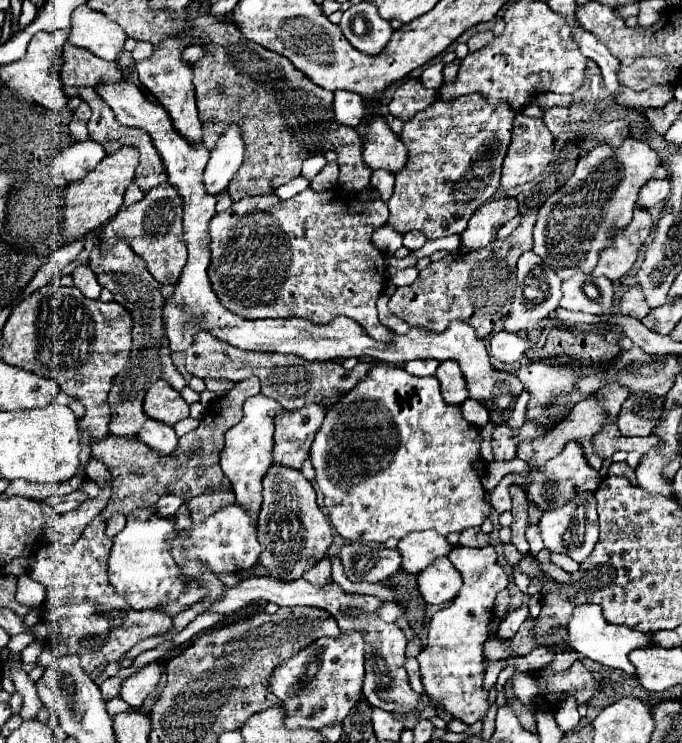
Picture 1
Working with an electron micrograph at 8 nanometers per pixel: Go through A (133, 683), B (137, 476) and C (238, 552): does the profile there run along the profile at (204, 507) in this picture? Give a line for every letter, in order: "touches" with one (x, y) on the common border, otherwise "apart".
A: apart
B: touches (210, 492)
C: touches (213, 514)

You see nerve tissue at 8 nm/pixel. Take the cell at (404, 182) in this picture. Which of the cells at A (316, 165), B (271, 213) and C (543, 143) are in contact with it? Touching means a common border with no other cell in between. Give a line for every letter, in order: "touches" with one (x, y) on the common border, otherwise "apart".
A: apart
B: touches (388, 211)
C: touches (506, 149)

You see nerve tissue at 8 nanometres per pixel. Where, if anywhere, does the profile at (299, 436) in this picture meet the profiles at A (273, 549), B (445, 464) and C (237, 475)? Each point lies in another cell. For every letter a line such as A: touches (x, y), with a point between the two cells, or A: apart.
A: touches (286, 467)
B: touches (320, 423)
C: touches (273, 435)

